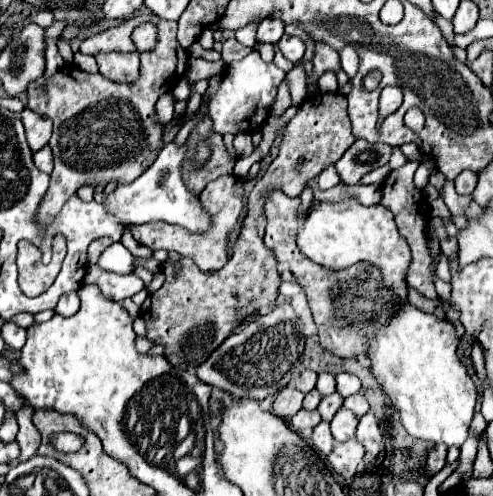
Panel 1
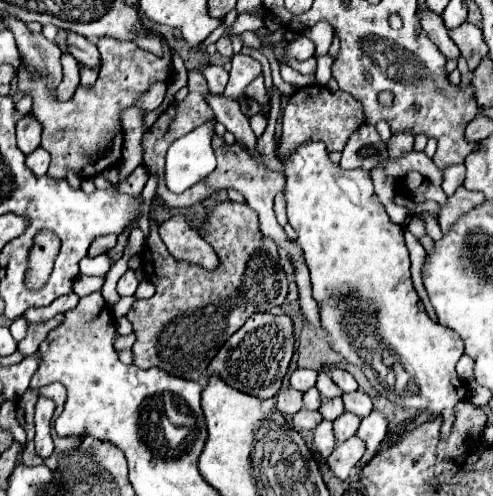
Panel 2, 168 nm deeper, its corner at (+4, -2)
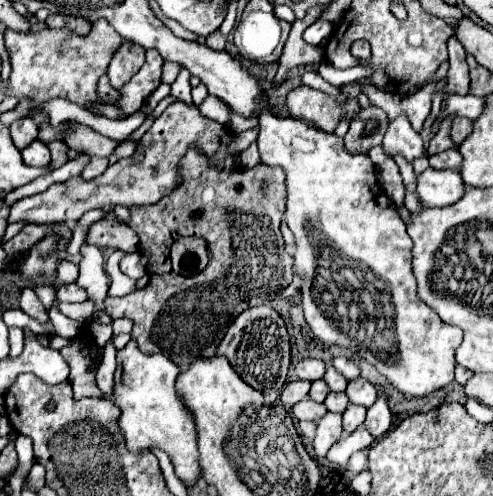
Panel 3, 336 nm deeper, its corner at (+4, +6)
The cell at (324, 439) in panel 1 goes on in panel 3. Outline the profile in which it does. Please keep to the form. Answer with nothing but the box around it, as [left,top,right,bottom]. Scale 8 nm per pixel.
[314,412,342,460]

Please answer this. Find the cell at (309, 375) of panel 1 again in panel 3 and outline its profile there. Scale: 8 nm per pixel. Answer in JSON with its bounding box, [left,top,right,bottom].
[296,358,324,380]

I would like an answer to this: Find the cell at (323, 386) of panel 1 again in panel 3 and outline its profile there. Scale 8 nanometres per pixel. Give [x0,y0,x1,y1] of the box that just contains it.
[324,366,348,392]

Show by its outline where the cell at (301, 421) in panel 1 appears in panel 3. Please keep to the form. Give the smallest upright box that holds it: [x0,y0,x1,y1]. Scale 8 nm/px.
[292,398,326,422]

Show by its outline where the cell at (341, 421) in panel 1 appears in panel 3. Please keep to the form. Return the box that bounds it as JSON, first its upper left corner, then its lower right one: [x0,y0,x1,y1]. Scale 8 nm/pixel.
[342,404,366,434]

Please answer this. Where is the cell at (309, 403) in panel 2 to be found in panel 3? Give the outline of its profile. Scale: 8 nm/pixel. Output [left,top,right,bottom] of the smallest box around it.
[308,380,328,402]

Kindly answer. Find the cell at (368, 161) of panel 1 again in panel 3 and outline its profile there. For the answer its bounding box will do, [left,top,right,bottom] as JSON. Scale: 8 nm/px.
[344,106,388,154]

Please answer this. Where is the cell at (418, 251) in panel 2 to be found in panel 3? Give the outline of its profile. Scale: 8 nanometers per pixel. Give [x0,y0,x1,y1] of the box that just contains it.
[368,146,406,206]

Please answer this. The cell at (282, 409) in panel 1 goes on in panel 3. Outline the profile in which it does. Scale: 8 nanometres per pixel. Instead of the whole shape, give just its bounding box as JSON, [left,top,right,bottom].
[280,380,310,412]

